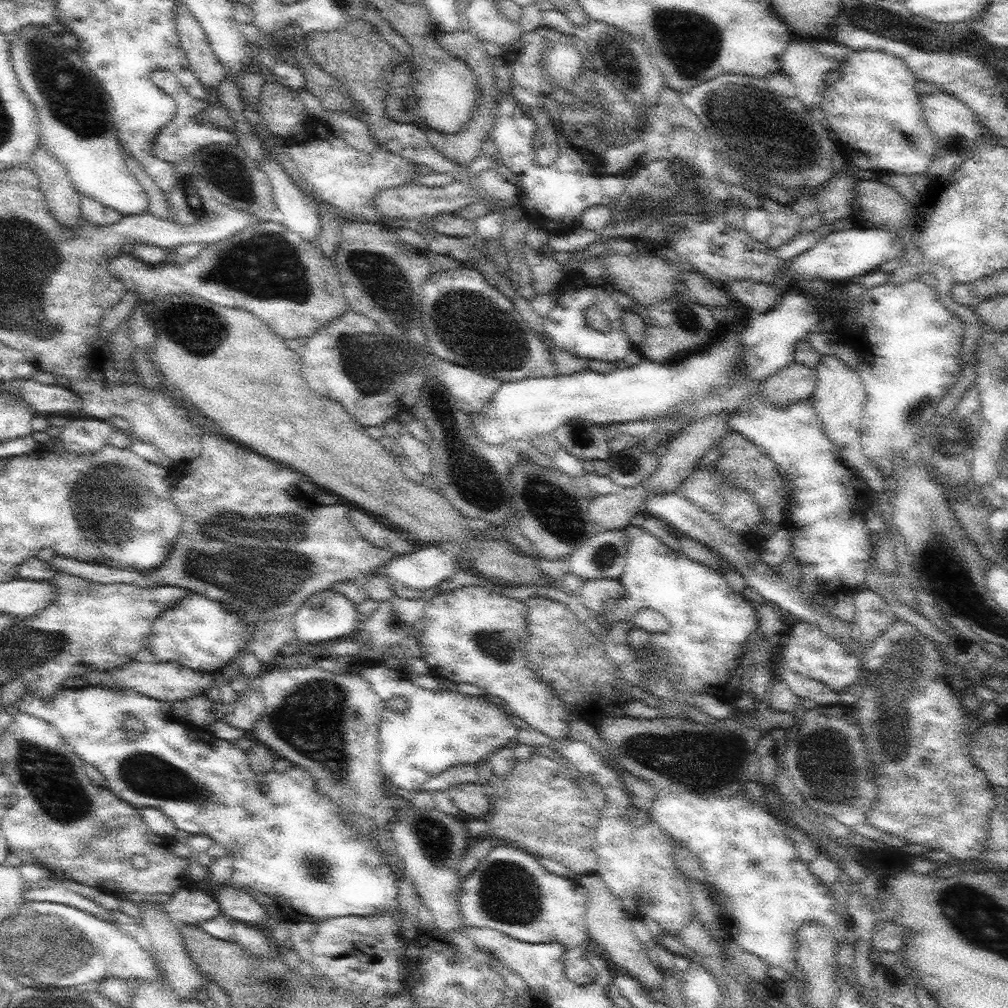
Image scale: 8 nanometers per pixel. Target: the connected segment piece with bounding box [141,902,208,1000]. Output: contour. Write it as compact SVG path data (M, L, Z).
M146 902L142 910L142 924L150 934L152 952L158 957L158 964L162 974L167 978L169 986L180 998L198 998L198 991L204 988L208 978L200 972L200 969L190 957L188 948L185 948L184 938L181 931L175 926L170 914L165 912L163 904Z

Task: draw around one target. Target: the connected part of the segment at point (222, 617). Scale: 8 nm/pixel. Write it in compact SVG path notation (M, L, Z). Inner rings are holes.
M188 591L174 607L168 607L154 619L145 648L156 658L155 662L178 662L192 670L214 675L230 664L246 644L252 644L254 631L256 622L241 618L199 592Z

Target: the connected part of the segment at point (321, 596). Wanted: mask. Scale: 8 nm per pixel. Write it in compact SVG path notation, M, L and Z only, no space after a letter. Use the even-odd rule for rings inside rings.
M332 589L317 592L310 596L308 600L297 610L292 617L294 621L296 640L304 644L310 642L326 642L326 640L341 640L350 634L357 634L360 629L360 614L358 605L350 598Z

